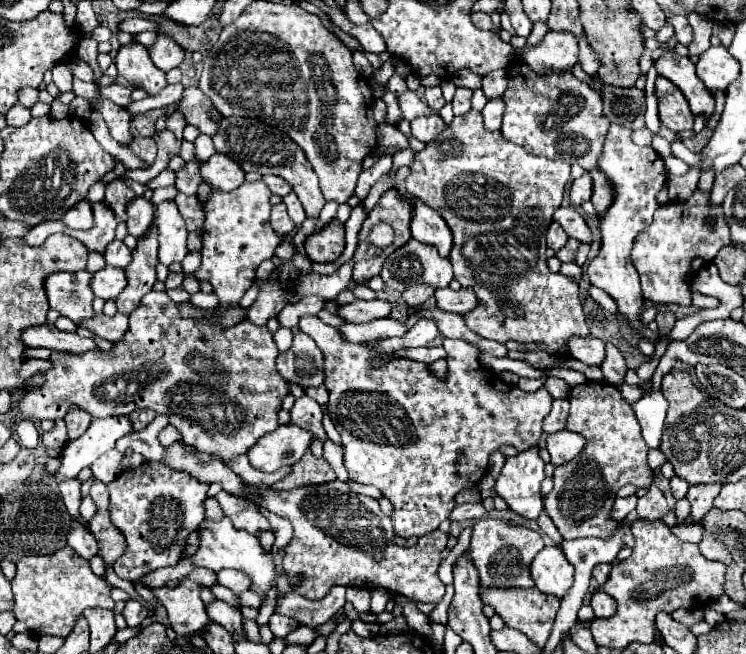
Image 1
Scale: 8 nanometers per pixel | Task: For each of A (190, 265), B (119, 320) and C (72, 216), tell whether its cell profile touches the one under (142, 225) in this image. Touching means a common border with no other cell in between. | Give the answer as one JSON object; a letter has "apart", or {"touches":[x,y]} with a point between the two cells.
{"A":"apart","B":"apart","C":"apart"}

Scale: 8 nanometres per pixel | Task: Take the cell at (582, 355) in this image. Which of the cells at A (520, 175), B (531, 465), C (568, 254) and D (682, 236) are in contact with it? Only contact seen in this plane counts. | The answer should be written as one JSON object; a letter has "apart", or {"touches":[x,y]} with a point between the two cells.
{"A":{"touches":[572,337]},"B":"apart","C":"apart","D":"apart"}

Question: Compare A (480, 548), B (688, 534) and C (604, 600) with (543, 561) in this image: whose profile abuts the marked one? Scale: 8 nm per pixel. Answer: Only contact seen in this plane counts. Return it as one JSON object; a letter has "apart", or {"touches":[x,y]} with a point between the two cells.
{"A":{"touches":[531,563]},"B":"apart","C":"apart"}

